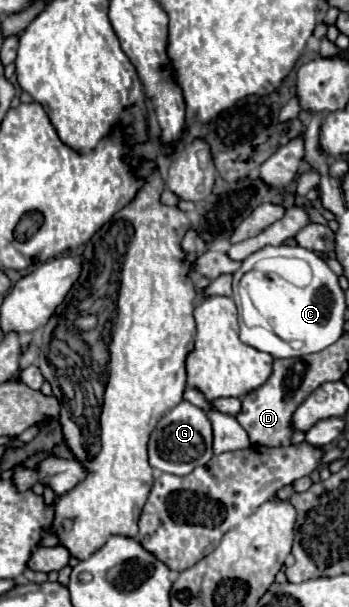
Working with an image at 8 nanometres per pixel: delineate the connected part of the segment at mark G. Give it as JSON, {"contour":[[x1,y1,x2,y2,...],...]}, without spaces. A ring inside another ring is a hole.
{"contour":[[183,400,173,410,169,410,153,430,149,440,149,462,159,472,185,476,197,466,205,466,205,462,209,462,209,458,213,456,211,440,213,440,213,432,205,410]]}

